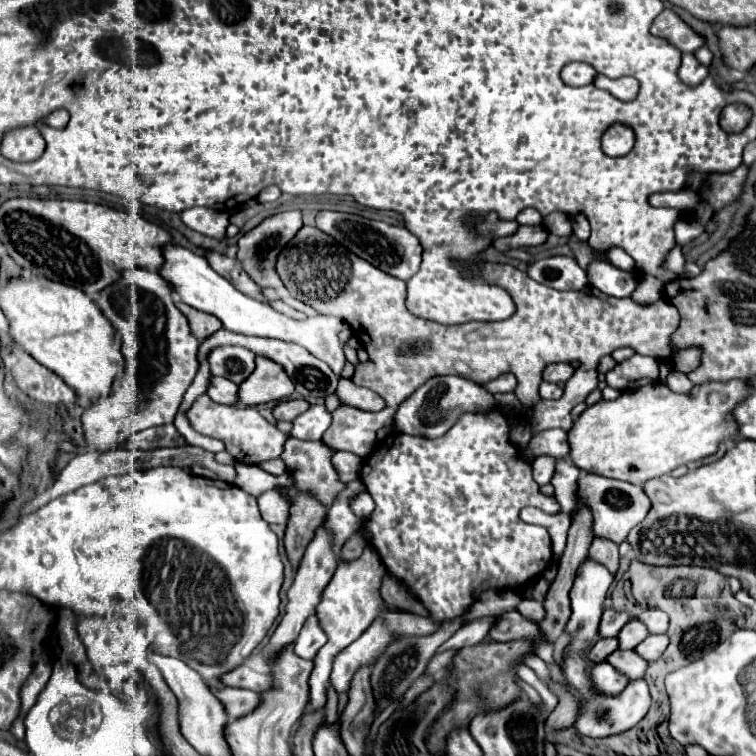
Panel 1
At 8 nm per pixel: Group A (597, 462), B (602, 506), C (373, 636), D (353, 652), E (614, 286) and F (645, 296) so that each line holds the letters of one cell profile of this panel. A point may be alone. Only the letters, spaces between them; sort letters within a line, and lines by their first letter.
A
B
C D
E
F

